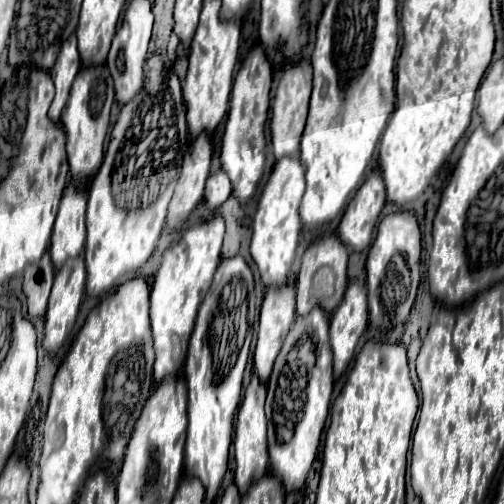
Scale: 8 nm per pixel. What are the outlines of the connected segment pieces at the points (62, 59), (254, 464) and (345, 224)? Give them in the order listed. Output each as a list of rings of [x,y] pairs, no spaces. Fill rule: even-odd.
[[[70,35],[70,39],[66,43],[62,43],[60,53],[56,57],[56,63],[50,69],[50,75],[54,79],[54,87],[56,87],[56,95],[54,95],[54,101],[50,105],[50,119],[56,123],[60,121],[62,107],[68,101],[70,85],[72,85],[80,67],[82,67],[82,63],[80,63],[80,55],[76,49],[76,37]]]
[[[252,375],[244,399],[238,409],[236,425],[234,425],[234,459],[236,459],[236,473],[234,481],[238,491],[244,495],[246,489],[254,479],[260,479],[268,469],[268,447],[266,447],[266,417],[264,417],[264,399],[266,399],[266,383]]]
[[[372,169],[362,187],[350,199],[338,225],[338,235],[342,243],[348,245],[348,249],[360,253],[370,245],[372,231],[384,207],[384,201],[386,201],[386,191],[382,173],[378,169]]]

